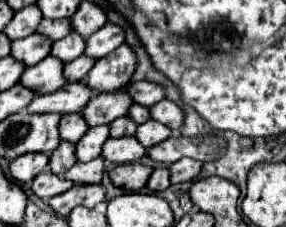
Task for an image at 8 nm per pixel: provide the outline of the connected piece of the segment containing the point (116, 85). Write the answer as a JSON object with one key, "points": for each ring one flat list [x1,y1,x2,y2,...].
{"points":[[121,44,111,56,99,58,87,74,87,84,95,90,115,92,129,84,137,66,137,54,129,44]]}

